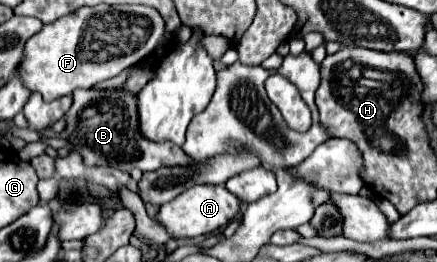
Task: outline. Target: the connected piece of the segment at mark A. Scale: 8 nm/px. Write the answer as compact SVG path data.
M194 185L186 189L186 193L178 195L174 201L168 201L160 207L156 221L162 221L174 237L198 237L208 235L216 229L224 229L242 209L242 199L230 193L224 185Z

